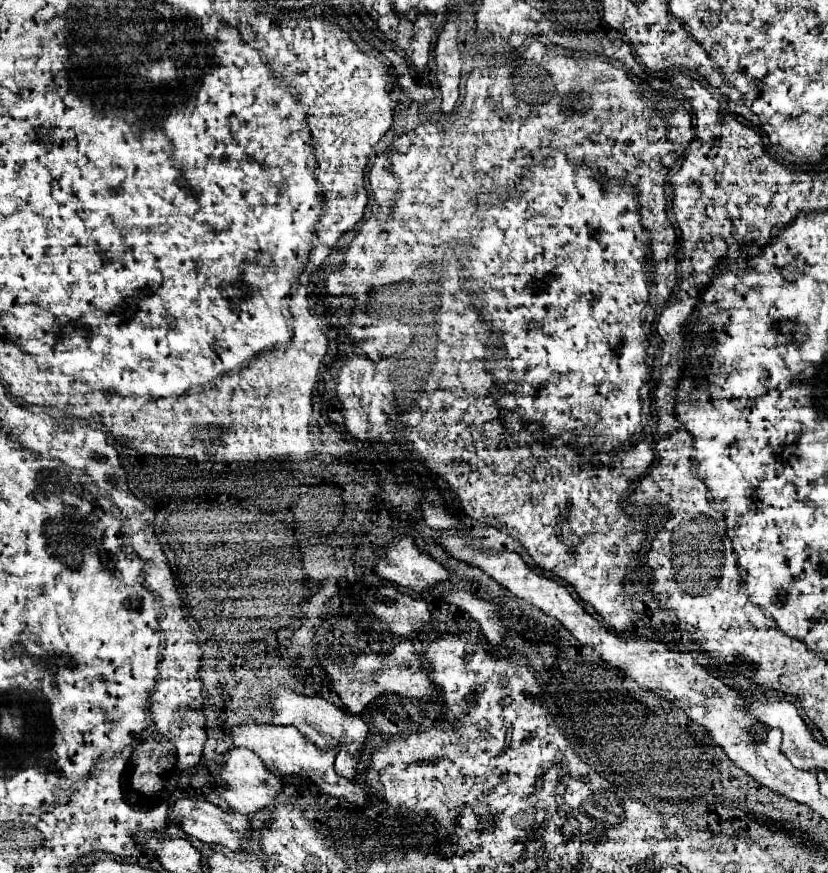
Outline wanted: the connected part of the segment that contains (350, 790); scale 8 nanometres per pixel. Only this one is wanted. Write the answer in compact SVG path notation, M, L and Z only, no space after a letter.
M247 720L245 724L237 724L237 726L231 728L231 738L233 738L235 748L247 748L247 750L255 752L273 774L279 774L279 776L289 776L289 774L307 776L317 786L321 786L323 792L327 792L329 796L345 798L349 802L355 802L357 806L365 806L367 800L369 800L369 794L359 784L335 774L335 770L333 770L335 752L333 750L331 752L321 752L297 728L275 726L275 724L255 724L253 720Z

